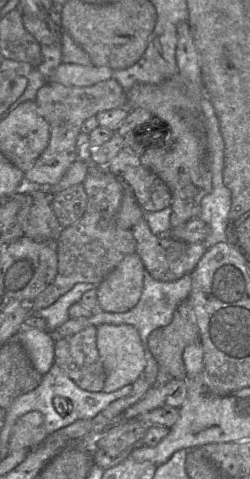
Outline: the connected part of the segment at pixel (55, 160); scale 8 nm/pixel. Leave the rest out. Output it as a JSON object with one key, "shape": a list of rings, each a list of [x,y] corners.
{"shape":[[[113,78],[85,87],[64,86],[56,82],[46,82],[37,91],[34,101],[39,108],[39,113],[47,121],[50,130],[47,148],[34,166],[25,173],[27,184],[39,186],[57,184],[70,165],[79,158],[77,137],[81,133],[81,125],[86,119],[107,110],[127,107],[126,93]]]}

